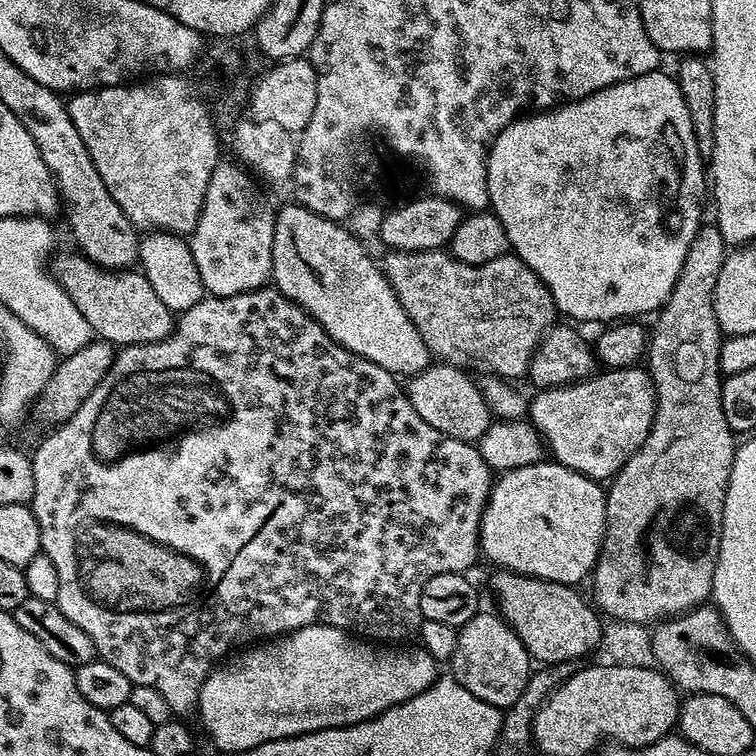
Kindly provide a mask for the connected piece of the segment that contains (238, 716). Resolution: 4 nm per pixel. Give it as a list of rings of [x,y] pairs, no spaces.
[[[311,624],[269,639],[265,644],[268,644],[265,648],[248,646],[237,651],[213,668],[206,682],[202,682],[198,717],[204,723],[213,746],[224,752],[242,754],[246,750],[254,750],[254,746],[262,746],[278,738],[366,722],[387,708],[422,694],[422,690],[438,679],[438,662],[425,648],[381,646],[329,624]]]

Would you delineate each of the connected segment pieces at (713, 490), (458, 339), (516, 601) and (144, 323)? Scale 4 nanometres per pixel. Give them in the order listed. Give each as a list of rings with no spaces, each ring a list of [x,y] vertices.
[[[701,223],[699,230],[694,234],[694,242],[690,242],[690,250],[686,250],[686,262],[682,262],[682,270],[678,270],[678,282],[674,282],[674,290],[658,313],[656,325],[650,328],[650,339],[646,349],[646,371],[652,377],[652,385],[656,387],[656,417],[637,452],[612,477],[606,488],[604,501],[606,502],[606,522],[604,523],[604,541],[600,543],[600,556],[596,559],[596,566],[592,569],[590,585],[595,607],[605,617],[613,620],[625,620],[645,626],[655,625],[674,616],[683,616],[694,608],[699,608],[712,595],[712,579],[714,566],[718,562],[720,549],[720,531],[722,530],[722,514],[724,513],[724,499],[730,482],[730,470],[734,462],[734,454],[738,447],[737,437],[731,426],[726,422],[726,414],[722,414],[722,373],[720,370],[720,346],[722,333],[716,317],[716,287],[718,274],[722,274],[722,266],[726,255],[726,245],[722,234],[716,229],[715,223]]]
[[[388,250],[383,254],[383,274],[432,354],[441,361],[457,366],[467,365],[467,360],[477,360],[488,367],[485,369],[489,373],[512,382],[519,381],[519,376],[527,377],[531,358],[540,340],[558,320],[556,303],[550,290],[544,285],[542,278],[538,278],[538,274],[530,270],[530,266],[523,264],[514,254],[499,256],[485,264],[467,264],[455,260],[444,250]]]
[[[507,570],[499,574],[501,576],[496,580],[499,613],[518,634],[533,661],[564,664],[567,660],[587,657],[594,652],[601,640],[604,624],[593,605],[587,599],[584,601],[575,587],[533,576],[518,576]]]
[[[79,251],[53,255],[50,260],[52,279],[66,290],[70,302],[78,306],[78,314],[90,322],[93,333],[113,346],[149,344],[169,336],[174,330],[174,314],[154,294],[154,286],[140,270],[100,268],[80,255]]]

